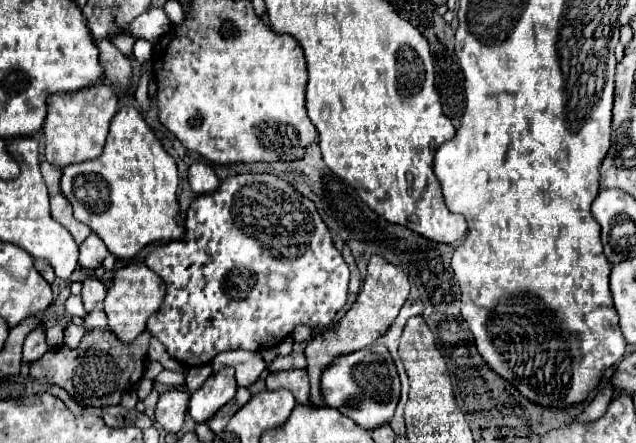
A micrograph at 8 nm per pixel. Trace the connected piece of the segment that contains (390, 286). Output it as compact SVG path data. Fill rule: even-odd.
M373 256L367 266L367 276L363 280L363 288L355 300L355 304L347 310L347 314L333 326L313 336L313 340L305 348L307 358L307 374L311 380L311 406L321 404L321 376L329 364L333 364L337 358L347 356L351 352L357 352L369 344L373 344L379 336L383 336L393 320L399 314L399 308L409 296L409 280L401 268L395 268L393 264L387 264L381 256Z

